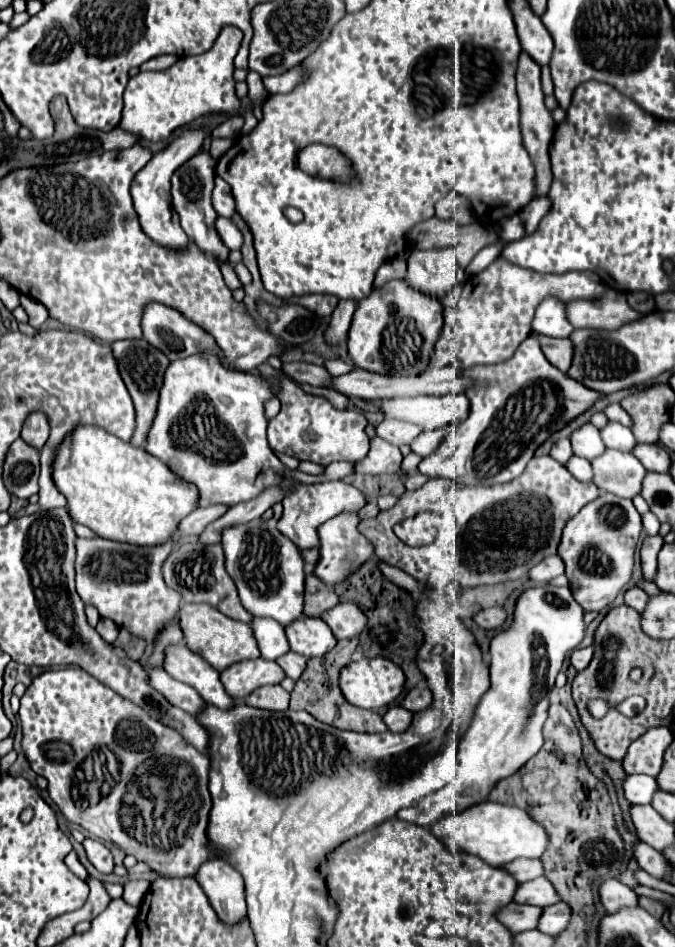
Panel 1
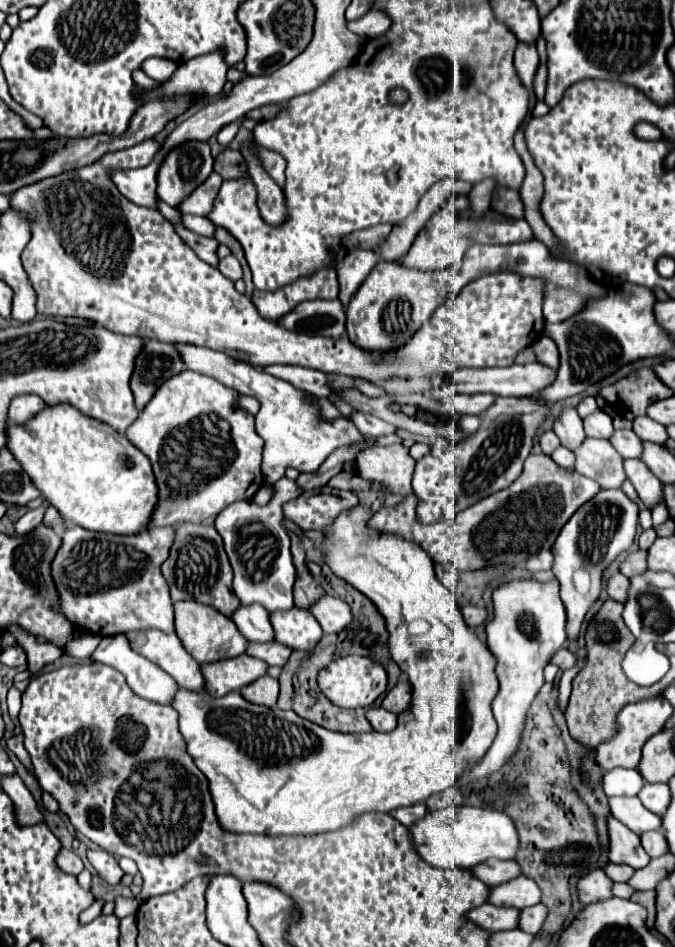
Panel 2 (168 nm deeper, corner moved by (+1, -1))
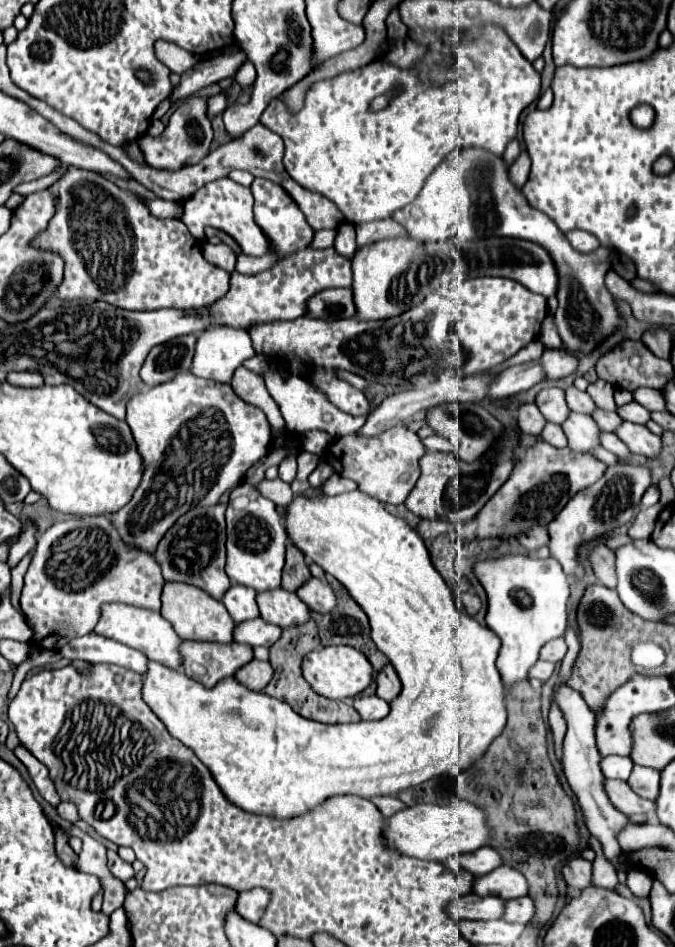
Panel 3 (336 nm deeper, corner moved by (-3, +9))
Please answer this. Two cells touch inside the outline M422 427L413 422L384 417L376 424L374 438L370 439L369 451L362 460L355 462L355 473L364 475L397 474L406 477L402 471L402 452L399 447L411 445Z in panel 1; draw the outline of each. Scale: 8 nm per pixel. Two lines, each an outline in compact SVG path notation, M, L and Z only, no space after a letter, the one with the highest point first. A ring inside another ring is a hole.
M384 417L384 420L375 426L375 436L379 436L398 447L411 445L422 431L422 427L414 425L413 422L388 417Z
M375 436L370 439L369 451L362 460L355 462L355 473L364 475L397 474L406 477L402 471L402 452L398 446Z

